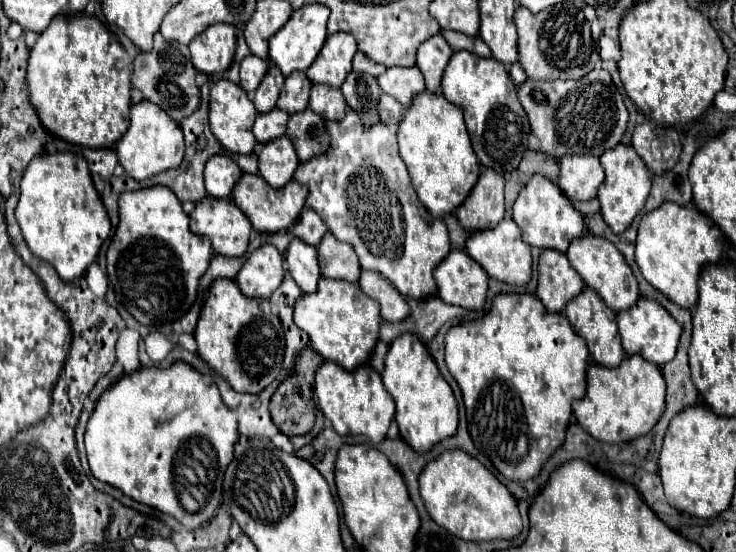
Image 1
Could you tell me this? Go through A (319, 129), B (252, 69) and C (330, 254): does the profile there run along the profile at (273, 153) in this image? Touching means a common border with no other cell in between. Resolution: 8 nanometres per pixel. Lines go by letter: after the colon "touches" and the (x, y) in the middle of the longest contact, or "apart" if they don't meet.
A: touches (294, 147)
B: apart
C: apart

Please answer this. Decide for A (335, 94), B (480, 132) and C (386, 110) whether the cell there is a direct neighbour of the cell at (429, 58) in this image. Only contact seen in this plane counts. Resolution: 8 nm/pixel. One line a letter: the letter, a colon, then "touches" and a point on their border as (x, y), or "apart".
A: apart
B: touches (444, 69)
C: apart

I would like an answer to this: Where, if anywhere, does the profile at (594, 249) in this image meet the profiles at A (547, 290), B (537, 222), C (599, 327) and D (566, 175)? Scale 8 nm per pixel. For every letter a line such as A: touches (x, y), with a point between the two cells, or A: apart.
A: touches (575, 270)
B: touches (574, 241)
C: touches (601, 298)
D: apart

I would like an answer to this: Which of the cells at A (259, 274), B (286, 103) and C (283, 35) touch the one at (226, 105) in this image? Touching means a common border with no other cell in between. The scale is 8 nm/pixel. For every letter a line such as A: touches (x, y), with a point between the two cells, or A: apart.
A: apart
B: apart
C: apart

